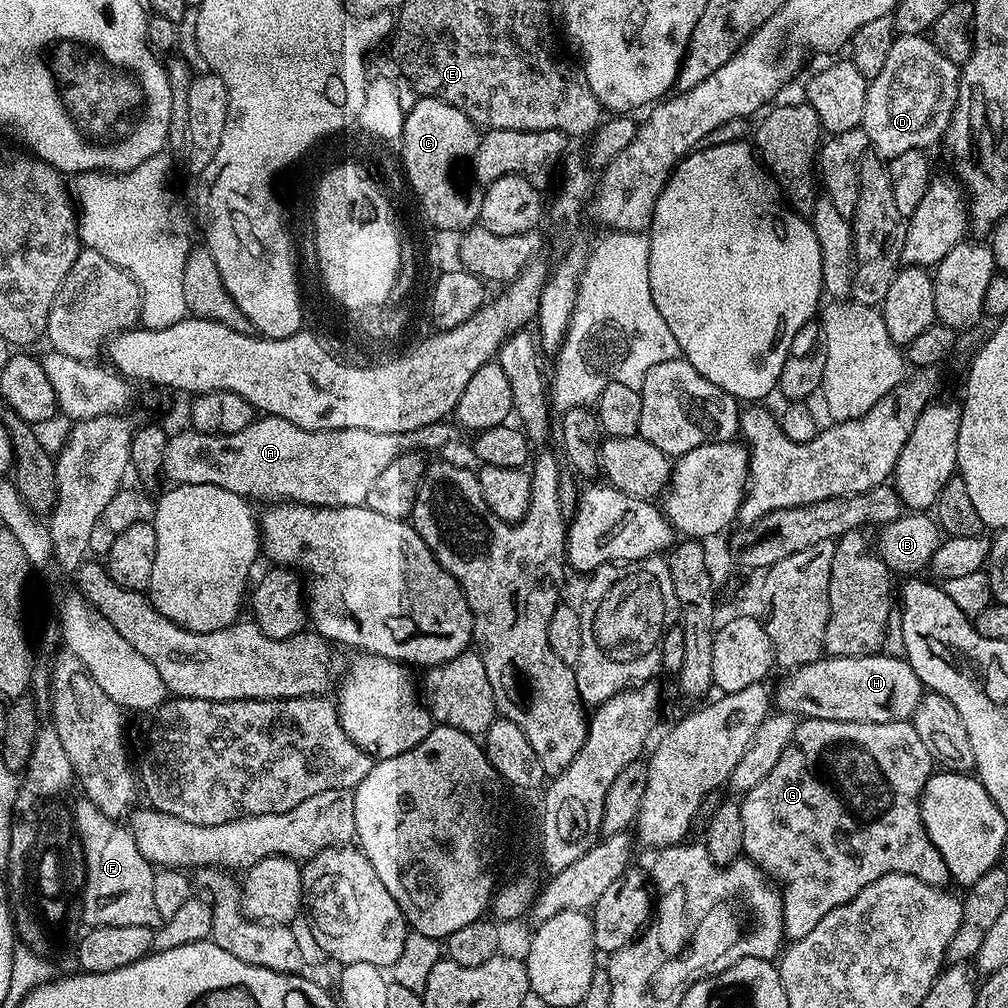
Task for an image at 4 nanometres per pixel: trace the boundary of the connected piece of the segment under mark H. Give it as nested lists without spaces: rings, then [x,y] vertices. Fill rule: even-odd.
[[[879,652],[870,656],[823,656],[815,660],[812,663],[808,663],[804,667],[793,669],[786,679],[778,688],[774,690],[774,702],[779,706],[777,708],[781,713],[787,715],[795,715],[805,719],[812,720],[826,720],[826,721],[876,721],[876,722],[890,722],[911,719],[913,713],[916,712],[917,706],[920,704],[920,700],[924,695],[924,687],[921,680],[914,670],[909,666],[907,659],[896,656],[886,656],[886,653]]]

